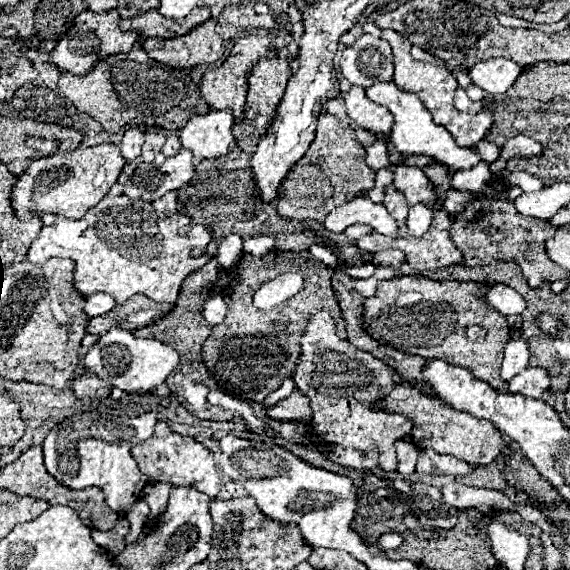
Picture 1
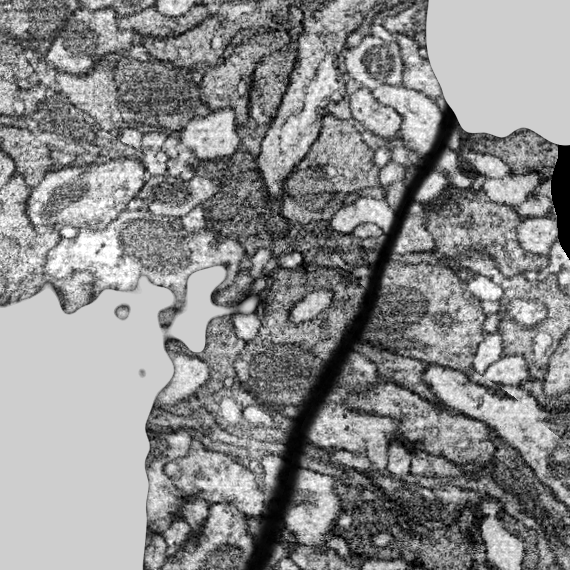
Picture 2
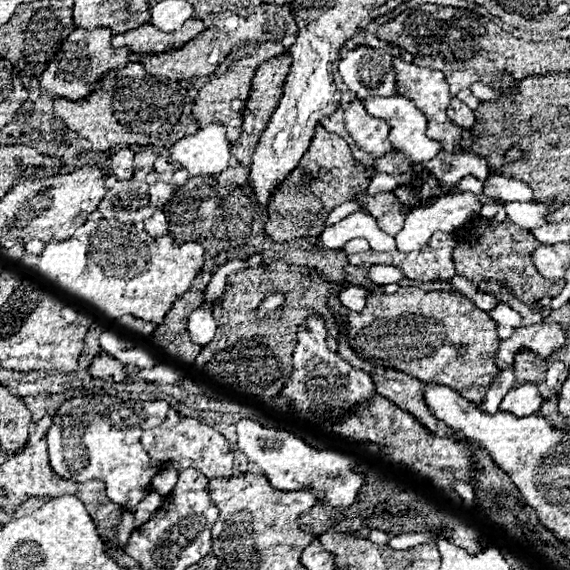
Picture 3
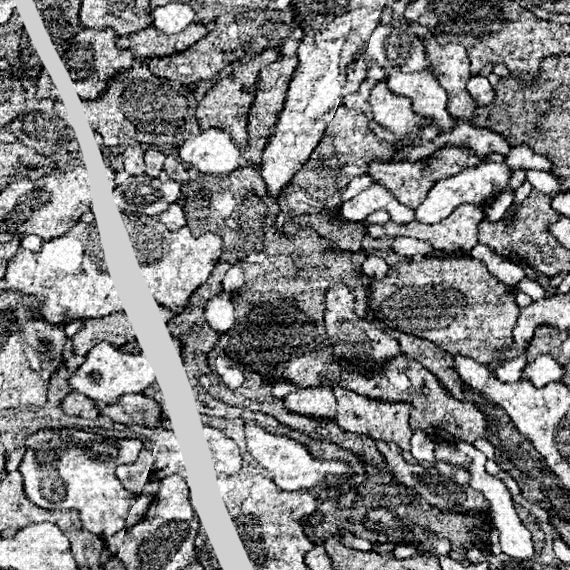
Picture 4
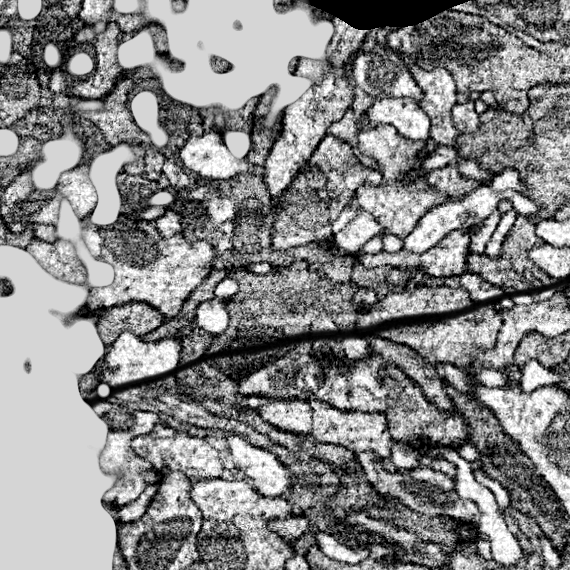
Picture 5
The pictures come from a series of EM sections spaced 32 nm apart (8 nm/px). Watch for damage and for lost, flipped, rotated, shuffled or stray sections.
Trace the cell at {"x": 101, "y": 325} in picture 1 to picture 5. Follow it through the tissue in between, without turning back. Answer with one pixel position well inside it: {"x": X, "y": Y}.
{"x": 141, "y": 318}

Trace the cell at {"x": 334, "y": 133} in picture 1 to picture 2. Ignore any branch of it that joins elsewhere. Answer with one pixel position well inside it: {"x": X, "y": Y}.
{"x": 340, "y": 164}

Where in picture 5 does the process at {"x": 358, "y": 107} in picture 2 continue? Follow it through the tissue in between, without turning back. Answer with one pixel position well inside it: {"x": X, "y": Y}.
{"x": 399, "y": 203}

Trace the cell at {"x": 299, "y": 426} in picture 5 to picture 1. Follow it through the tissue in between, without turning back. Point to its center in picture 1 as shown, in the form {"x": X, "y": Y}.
{"x": 297, "y": 408}

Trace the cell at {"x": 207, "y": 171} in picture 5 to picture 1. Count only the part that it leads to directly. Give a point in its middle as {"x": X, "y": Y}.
{"x": 210, "y": 137}

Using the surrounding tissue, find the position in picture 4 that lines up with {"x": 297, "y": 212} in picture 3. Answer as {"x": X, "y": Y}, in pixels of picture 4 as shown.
{"x": 316, "y": 184}

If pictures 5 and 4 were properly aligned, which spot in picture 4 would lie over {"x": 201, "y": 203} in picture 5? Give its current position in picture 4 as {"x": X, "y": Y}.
{"x": 204, "y": 198}

